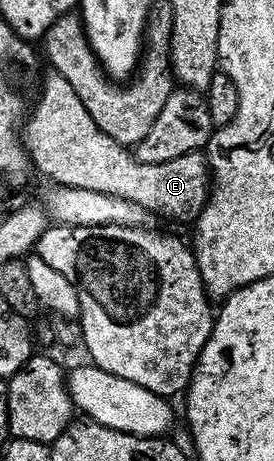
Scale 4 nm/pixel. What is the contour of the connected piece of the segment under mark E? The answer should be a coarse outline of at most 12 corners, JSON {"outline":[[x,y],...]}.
{"outline":[[50,71],[24,125],[47,182],[193,222],[205,152],[144,163]]}

